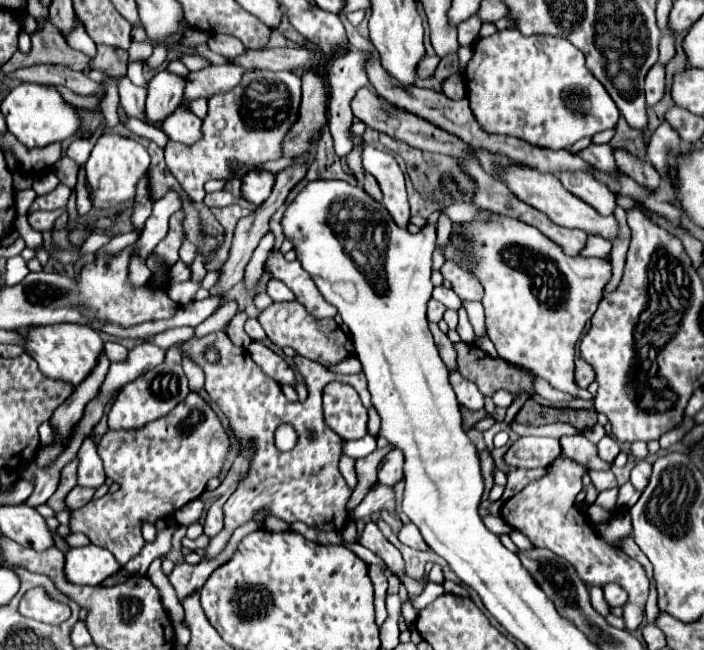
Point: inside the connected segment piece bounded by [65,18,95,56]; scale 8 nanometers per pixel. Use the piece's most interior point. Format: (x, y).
(78, 40)

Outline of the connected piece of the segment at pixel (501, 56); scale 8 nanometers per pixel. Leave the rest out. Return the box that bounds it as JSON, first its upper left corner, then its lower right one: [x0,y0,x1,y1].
[463,30,621,148]

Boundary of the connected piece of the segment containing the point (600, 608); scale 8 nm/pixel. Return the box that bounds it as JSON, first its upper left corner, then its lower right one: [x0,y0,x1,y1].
[587,584,609,616]

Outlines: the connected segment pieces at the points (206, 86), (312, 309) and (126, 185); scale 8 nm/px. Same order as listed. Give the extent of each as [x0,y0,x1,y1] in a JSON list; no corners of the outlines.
[[181,64,247,110],[265,252,337,318],[85,132,149,210]]

